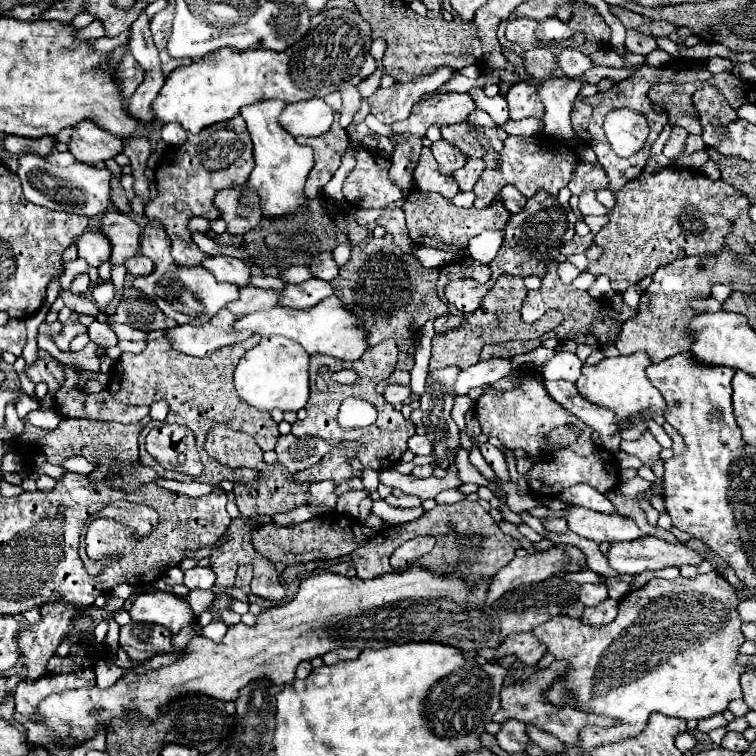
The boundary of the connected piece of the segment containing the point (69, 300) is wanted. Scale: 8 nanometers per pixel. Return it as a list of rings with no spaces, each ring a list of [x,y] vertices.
[[[66,289],[66,291],[60,293],[60,297],[62,297],[64,305],[70,307],[78,315],[92,315],[92,317],[96,317],[100,313],[98,307],[94,305],[94,301],[88,301],[88,297],[84,297],[84,295],[74,295],[72,291]]]

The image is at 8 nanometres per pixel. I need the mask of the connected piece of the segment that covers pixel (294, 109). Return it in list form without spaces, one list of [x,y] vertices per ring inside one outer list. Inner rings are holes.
[[[308,99],[292,103],[280,115],[282,127],[290,131],[294,137],[322,135],[330,129],[332,119],[334,119],[334,109],[324,99]]]

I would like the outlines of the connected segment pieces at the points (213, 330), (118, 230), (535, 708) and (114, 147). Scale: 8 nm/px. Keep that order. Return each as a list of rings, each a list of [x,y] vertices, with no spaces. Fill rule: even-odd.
[[[222,309],[214,315],[214,319],[210,319],[200,327],[178,325],[166,331],[166,339],[170,341],[176,353],[184,353],[192,357],[208,357],[216,349],[244,341],[252,335],[250,331],[234,331],[232,329],[234,321],[236,317],[230,311]]]
[[[108,211],[102,215],[98,231],[110,239],[110,245],[112,245],[110,263],[112,265],[122,265],[126,259],[136,255],[136,251],[140,247],[140,243],[136,239],[136,237],[140,237],[140,227],[130,215],[124,215],[118,211]]]
[[[554,661],[550,667],[542,669],[542,671],[536,671],[534,677],[530,677],[528,681],[524,683],[518,683],[518,691],[512,691],[510,687],[504,687],[500,691],[500,711],[492,717],[492,721],[496,723],[502,723],[506,719],[518,719],[522,723],[530,723],[530,725],[536,725],[552,735],[556,735],[560,741],[568,743],[568,745],[574,745],[576,739],[578,739],[578,733],[580,729],[584,729],[586,725],[598,725],[598,727],[606,727],[610,721],[604,719],[604,717],[596,717],[596,715],[588,715],[588,713],[582,713],[582,711],[576,711],[572,707],[564,707],[564,709],[558,709],[554,707],[552,703],[548,703],[542,693],[552,685],[554,679],[558,679],[566,669],[566,665],[562,661]]]
[[[84,119],[76,125],[76,131],[70,137],[70,153],[80,163],[96,163],[116,157],[124,151],[124,141],[110,131],[104,131],[94,121]]]

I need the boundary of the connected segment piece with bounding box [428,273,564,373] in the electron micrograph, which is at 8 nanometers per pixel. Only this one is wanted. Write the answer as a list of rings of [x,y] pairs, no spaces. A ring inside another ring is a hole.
[[[500,275],[494,287],[488,292],[487,310],[483,308],[477,309],[474,313],[469,314],[468,327],[460,327],[454,331],[448,331],[444,335],[434,335],[432,339],[432,357],[430,357],[430,367],[428,371],[436,371],[436,369],[444,369],[444,367],[458,367],[458,369],[468,369],[470,365],[478,363],[480,351],[484,345],[488,343],[502,343],[502,341],[510,340],[532,340],[540,338],[544,333],[552,331],[552,323],[556,323],[556,319],[564,319],[564,315],[558,309],[548,309],[542,319],[538,319],[536,323],[522,323],[521,307],[526,299],[526,287],[522,283],[522,277],[518,275]],[[483,313],[483,317],[482,317]]]

